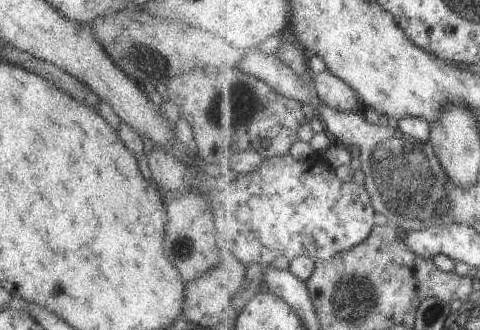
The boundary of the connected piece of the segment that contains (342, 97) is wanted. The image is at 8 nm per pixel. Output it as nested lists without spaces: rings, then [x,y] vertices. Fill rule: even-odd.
[[[326,69],[314,76],[314,89],[326,105],[341,112],[356,112],[364,107],[357,91]]]

